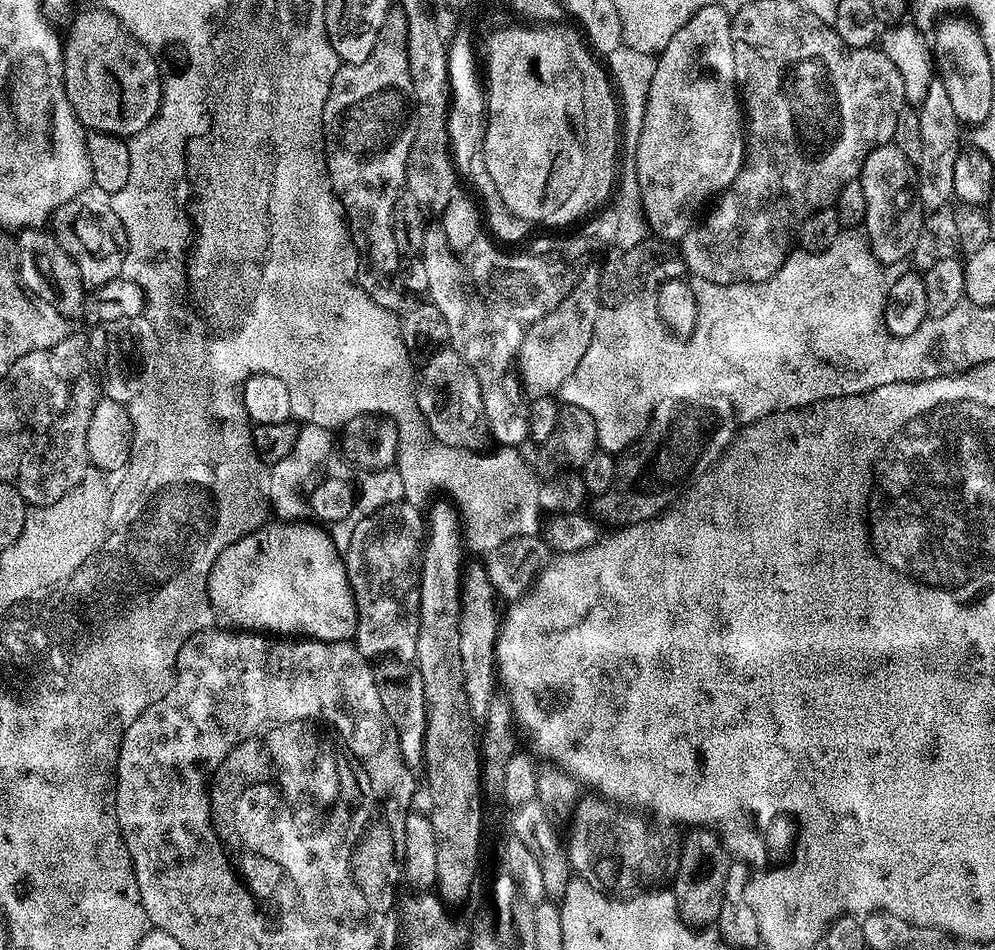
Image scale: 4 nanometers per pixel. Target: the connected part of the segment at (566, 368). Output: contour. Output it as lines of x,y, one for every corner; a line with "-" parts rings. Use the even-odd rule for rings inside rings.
595,267
583,269
582,279
562,298
562,302
550,314
527,325
520,343
518,375
525,397
555,397
564,380
582,362
582,354
592,341
596,320
602,311
602,297
597,284
598,272

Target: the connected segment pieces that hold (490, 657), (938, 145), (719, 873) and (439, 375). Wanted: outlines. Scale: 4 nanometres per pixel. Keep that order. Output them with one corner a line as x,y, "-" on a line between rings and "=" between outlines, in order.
465,563
460,578
460,633
458,651
462,654
462,678
466,686
466,698
473,713
484,714
498,688
496,667
496,633
500,630
501,617
496,616
498,597
490,582
487,563
=
938,78
929,79
926,98
918,106
918,138
920,155
914,161
914,192
925,204
925,209
940,210
948,199
954,196
954,162
960,145
956,139
960,136
962,125
956,119
954,106
950,106
950,94
=
692,828
683,833
680,846
680,869
670,891
676,900
676,914
693,930
708,930
715,925
724,905
726,882
730,878
730,857
716,833
707,828
=
450,346
435,349
428,358
415,381
418,410
422,410
428,429
446,446
484,452
490,444
490,433
482,406
482,390
474,370
470,370
468,363

